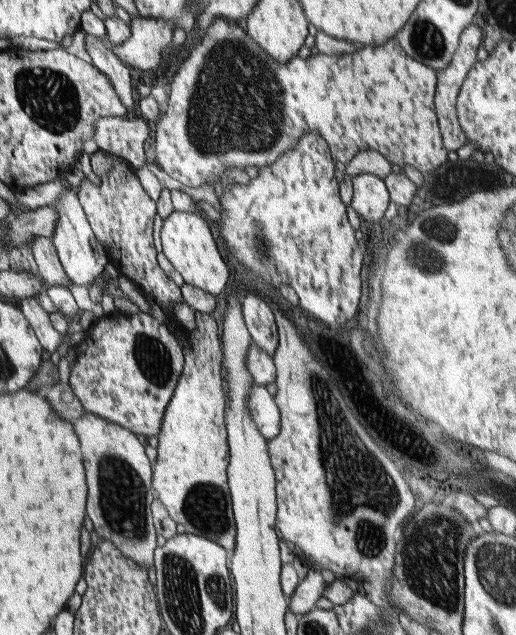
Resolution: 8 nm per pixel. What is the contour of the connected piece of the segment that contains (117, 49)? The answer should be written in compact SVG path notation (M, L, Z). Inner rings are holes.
M139 16L131 18L129 40L111 46L111 50L127 66L139 68L141 72L157 70L161 52L167 50L171 36L173 36L173 24L167 24L167 20L153 20Z

